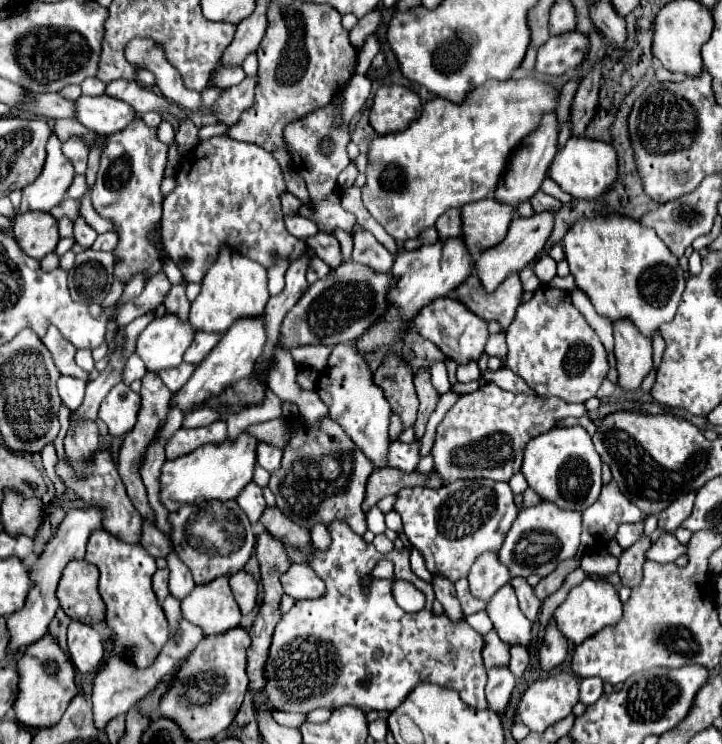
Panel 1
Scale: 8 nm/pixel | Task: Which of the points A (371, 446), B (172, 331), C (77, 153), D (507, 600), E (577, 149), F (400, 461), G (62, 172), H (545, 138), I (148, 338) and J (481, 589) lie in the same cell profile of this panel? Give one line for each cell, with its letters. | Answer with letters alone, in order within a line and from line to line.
A
B I
C
D
E
F
G
H
J

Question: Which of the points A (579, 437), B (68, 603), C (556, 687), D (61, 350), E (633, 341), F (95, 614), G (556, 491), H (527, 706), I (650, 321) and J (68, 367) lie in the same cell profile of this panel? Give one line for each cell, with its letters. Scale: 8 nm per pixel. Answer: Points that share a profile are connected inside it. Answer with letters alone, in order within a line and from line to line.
A G
B F
C H
D J
E
I

